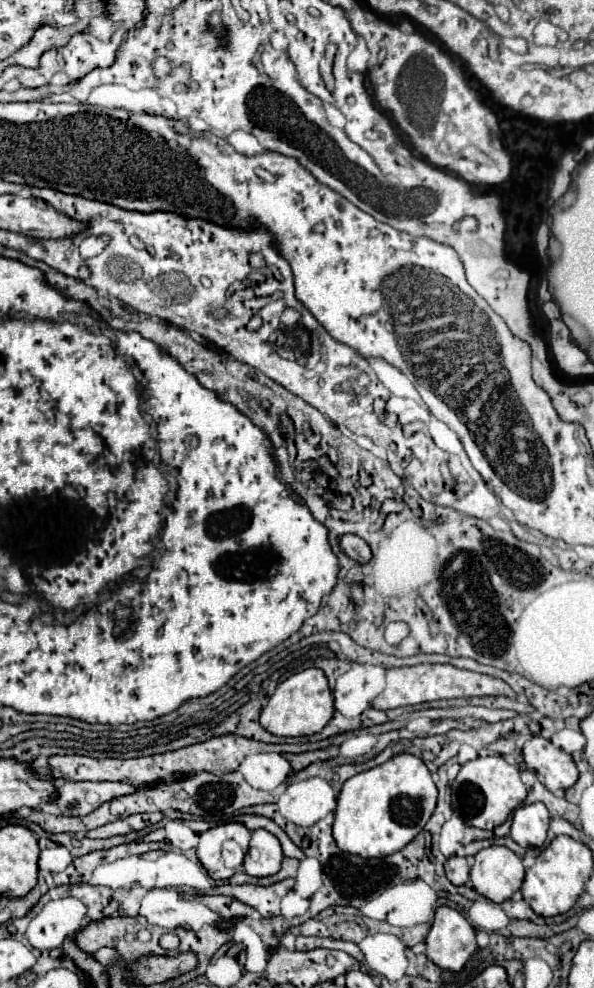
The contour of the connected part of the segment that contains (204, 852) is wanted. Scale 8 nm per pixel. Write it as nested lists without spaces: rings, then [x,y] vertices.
[[[226,823],[200,833],[196,853],[212,879],[230,879],[242,867],[250,835],[242,823]]]

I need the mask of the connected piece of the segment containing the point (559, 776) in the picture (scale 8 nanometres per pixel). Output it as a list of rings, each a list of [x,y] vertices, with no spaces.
[[[530,737],[522,747],[522,755],[526,767],[540,775],[540,781],[548,791],[568,789],[578,781],[574,759],[544,737]]]

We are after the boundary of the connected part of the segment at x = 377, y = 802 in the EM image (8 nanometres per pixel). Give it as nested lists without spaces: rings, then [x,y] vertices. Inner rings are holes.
[[[400,753],[390,761],[350,777],[338,795],[334,811],[332,835],[344,853],[354,853],[366,859],[388,857],[404,849],[428,823],[436,807],[438,789],[424,761]]]

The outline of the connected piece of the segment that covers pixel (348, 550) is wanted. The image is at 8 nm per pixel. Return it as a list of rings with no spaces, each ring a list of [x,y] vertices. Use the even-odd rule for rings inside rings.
[[[342,535],[340,537],[340,547],[350,559],[354,559],[360,565],[364,565],[372,559],[372,551],[370,551],[368,543],[364,539],[356,537],[356,535]]]

